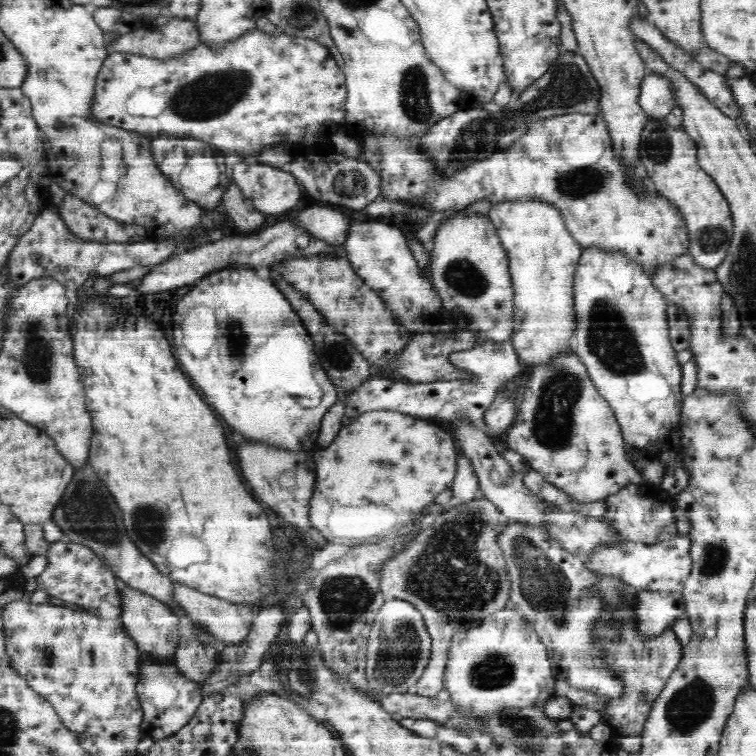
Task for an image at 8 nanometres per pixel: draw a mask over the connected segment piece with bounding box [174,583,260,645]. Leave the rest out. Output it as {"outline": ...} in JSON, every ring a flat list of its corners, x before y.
{"outline":[[175,584,177,602,189,610,193,618,201,621,203,628,222,638,228,645,246,644,253,634,258,608,234,607,190,588]]}

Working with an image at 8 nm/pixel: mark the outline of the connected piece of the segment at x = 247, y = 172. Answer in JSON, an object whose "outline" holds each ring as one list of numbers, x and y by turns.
{"outline":[[242,161,233,164,232,167,232,186,236,187,244,198,250,200,256,210,262,210,262,213,282,214,286,210,292,210,302,198,302,186,298,182,299,178,290,172,284,172,281,167,264,163,248,164]]}

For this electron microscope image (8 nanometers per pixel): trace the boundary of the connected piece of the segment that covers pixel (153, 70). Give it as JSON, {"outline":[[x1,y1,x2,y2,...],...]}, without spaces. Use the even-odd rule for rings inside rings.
{"outline":[[251,28,247,31,241,32,235,37,230,37,221,43,206,43,206,41,198,41,192,48,184,49,183,51,174,53,169,57,155,57,154,55,146,55,146,53,130,53,122,51,109,51,109,55,103,62,101,69,98,72,95,86,94,107,93,113,101,122,105,124,112,124,113,126,120,126,125,130,138,131,148,136,162,136,169,137,188,137,198,138,204,140,208,144,218,148,222,148,224,152,240,152,242,156,248,156,260,152,262,148,275,144,280,141,288,141,292,143,310,144,316,139,320,139,326,135,327,129,332,124,341,124,346,119,346,100,347,88,344,71,341,70,337,60,332,57,332,53,327,46,320,44,320,41,312,39,312,37,305,37,304,35,294,35,286,31,274,28,273,31,266,31,266,29],[136,88,160,88,158,92,164,92,168,96,168,106,164,108,164,112,158,118,134,118,128,114,128,106,126,100,128,96,136,90]]}

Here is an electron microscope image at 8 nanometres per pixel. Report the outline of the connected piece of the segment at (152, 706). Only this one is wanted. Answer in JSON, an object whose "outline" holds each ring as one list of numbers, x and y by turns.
{"outline":[[144,658,142,680,138,688,144,711,144,737,150,736,157,741,159,738,170,736,178,732,180,728,184,728,202,702,202,688,203,685,180,675,174,666,158,667,153,664,152,660]]}

